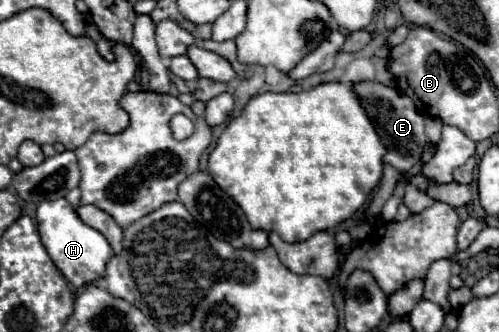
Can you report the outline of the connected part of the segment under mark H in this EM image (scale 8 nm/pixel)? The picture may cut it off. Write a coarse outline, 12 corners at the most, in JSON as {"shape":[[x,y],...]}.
{"shape":[[66,199],[42,201],[38,235],[74,287],[104,275],[112,247]]}

